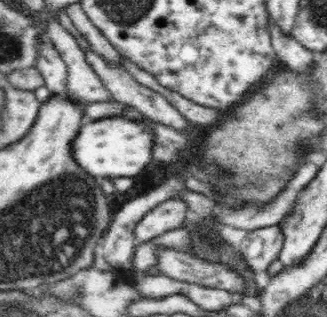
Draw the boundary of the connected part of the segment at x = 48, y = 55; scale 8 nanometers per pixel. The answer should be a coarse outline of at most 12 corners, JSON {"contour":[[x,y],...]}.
{"contour":[[53,45],[36,69],[53,95],[66,94],[68,68]]}

